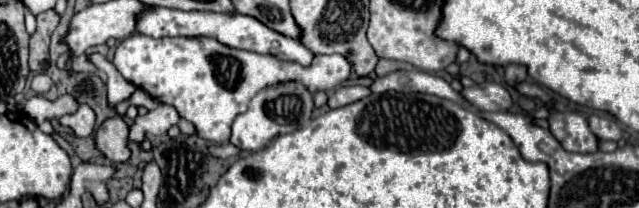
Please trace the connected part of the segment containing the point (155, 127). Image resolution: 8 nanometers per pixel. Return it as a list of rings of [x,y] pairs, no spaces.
[[[160,103],[154,111],[148,111],[144,117],[136,117],[136,121],[130,125],[130,141],[140,143],[146,133],[164,135],[178,121],[180,117],[176,119],[176,109],[172,105]]]

